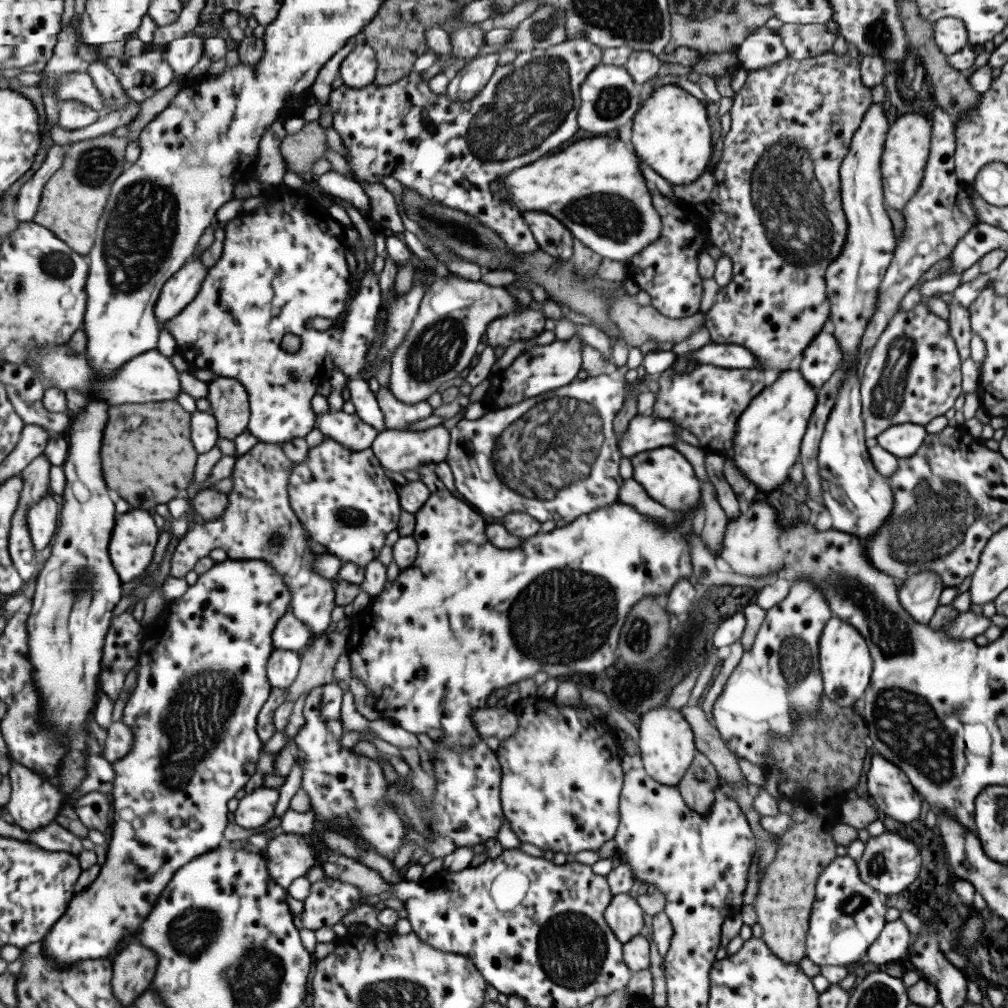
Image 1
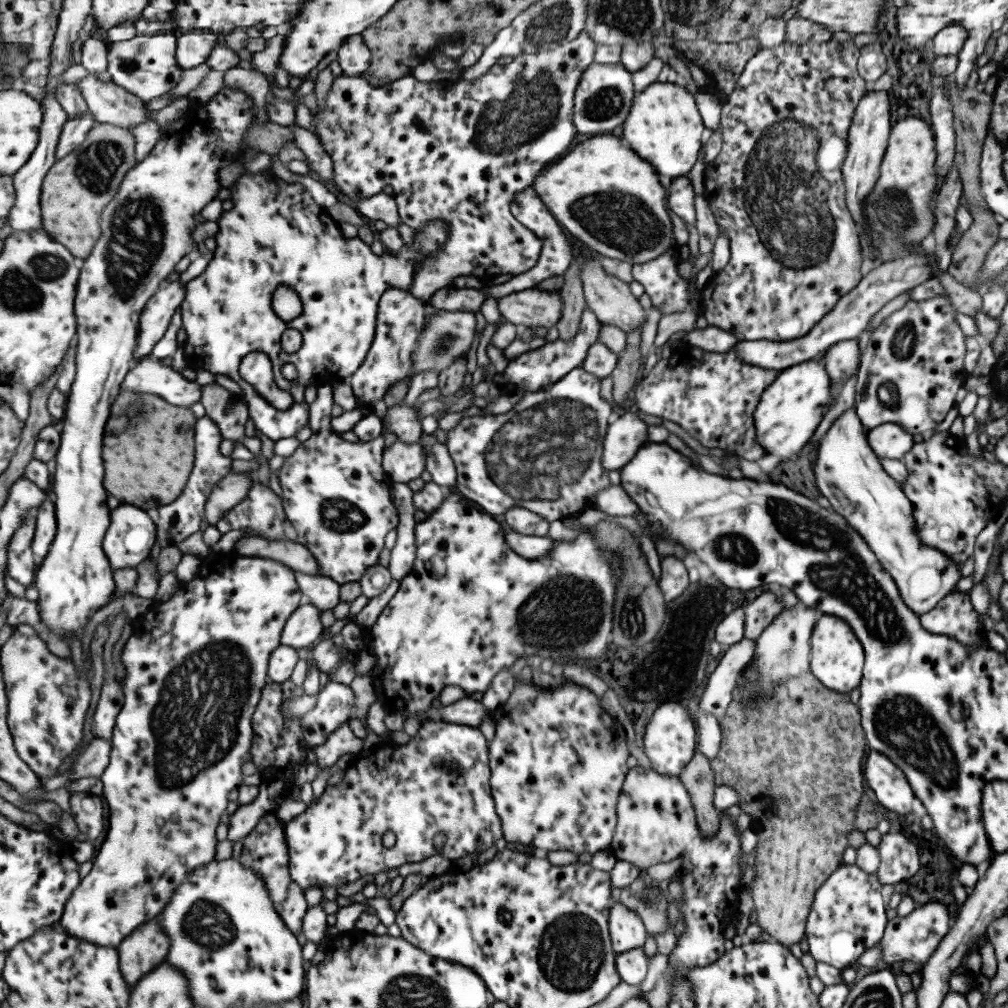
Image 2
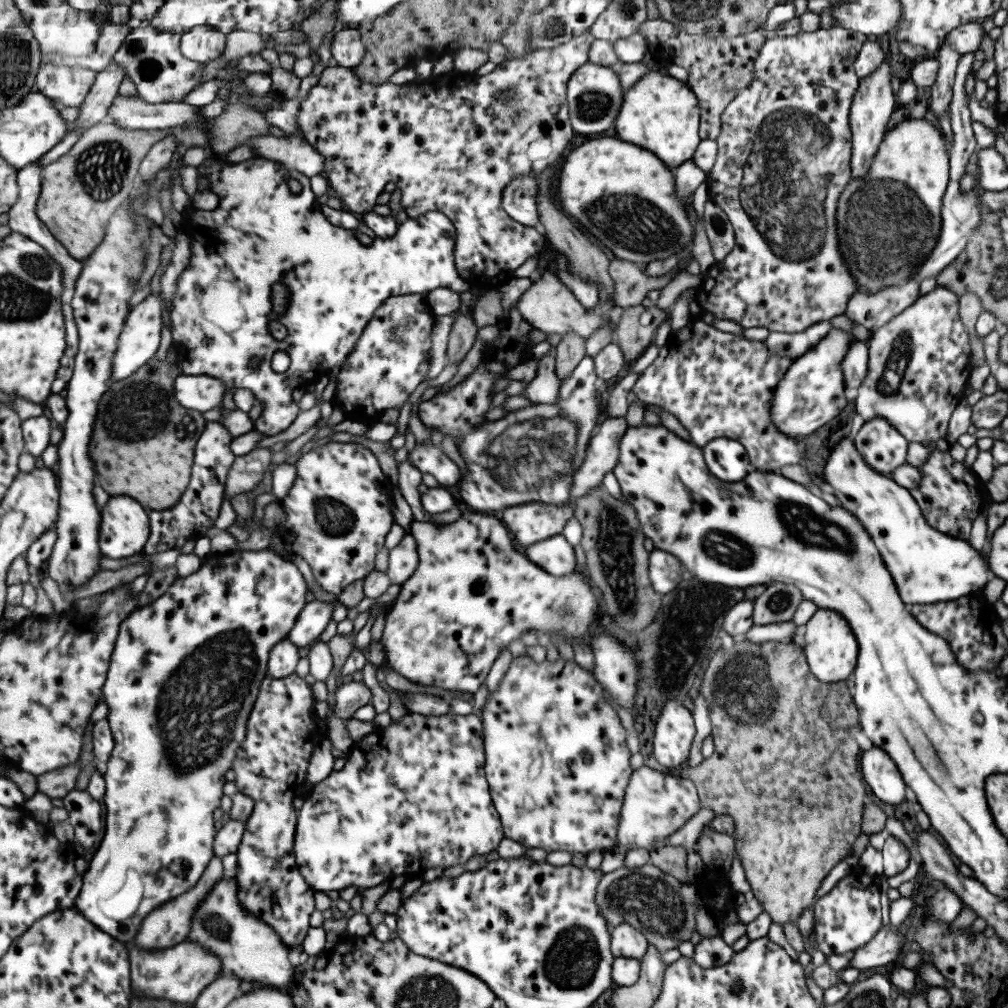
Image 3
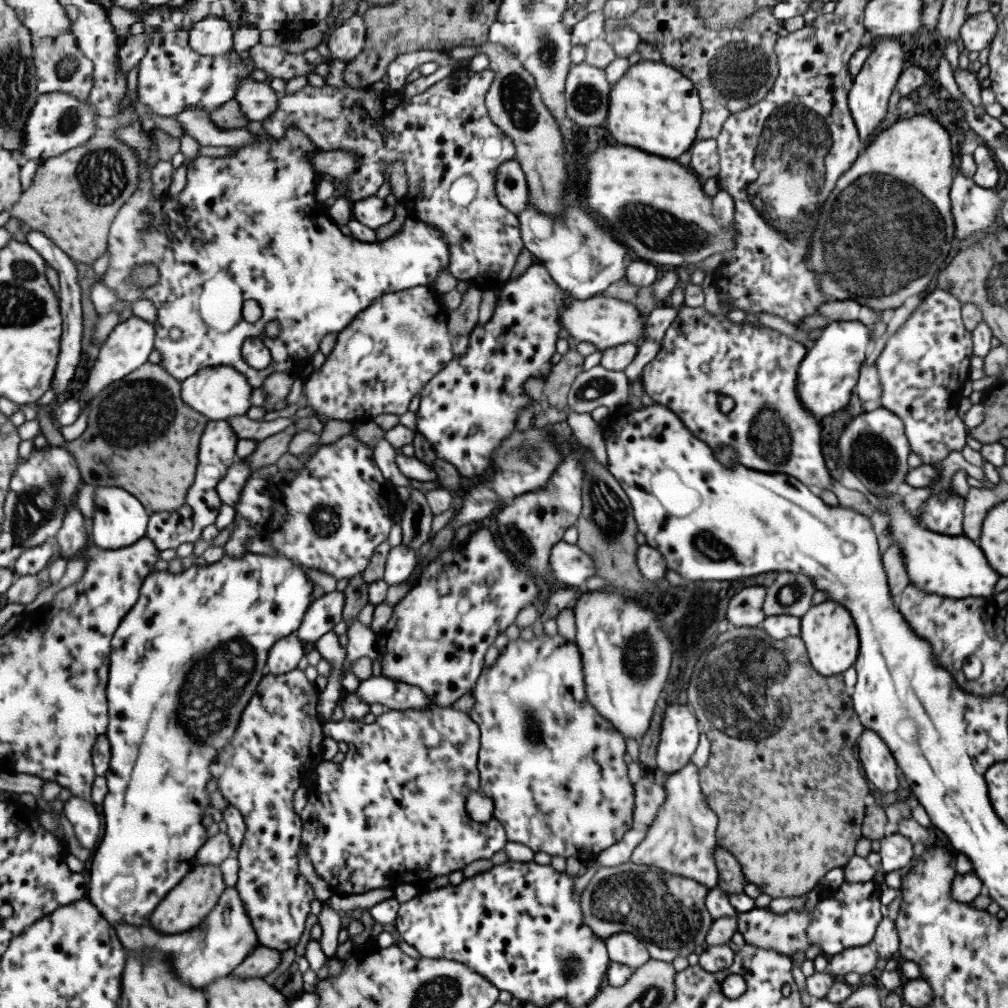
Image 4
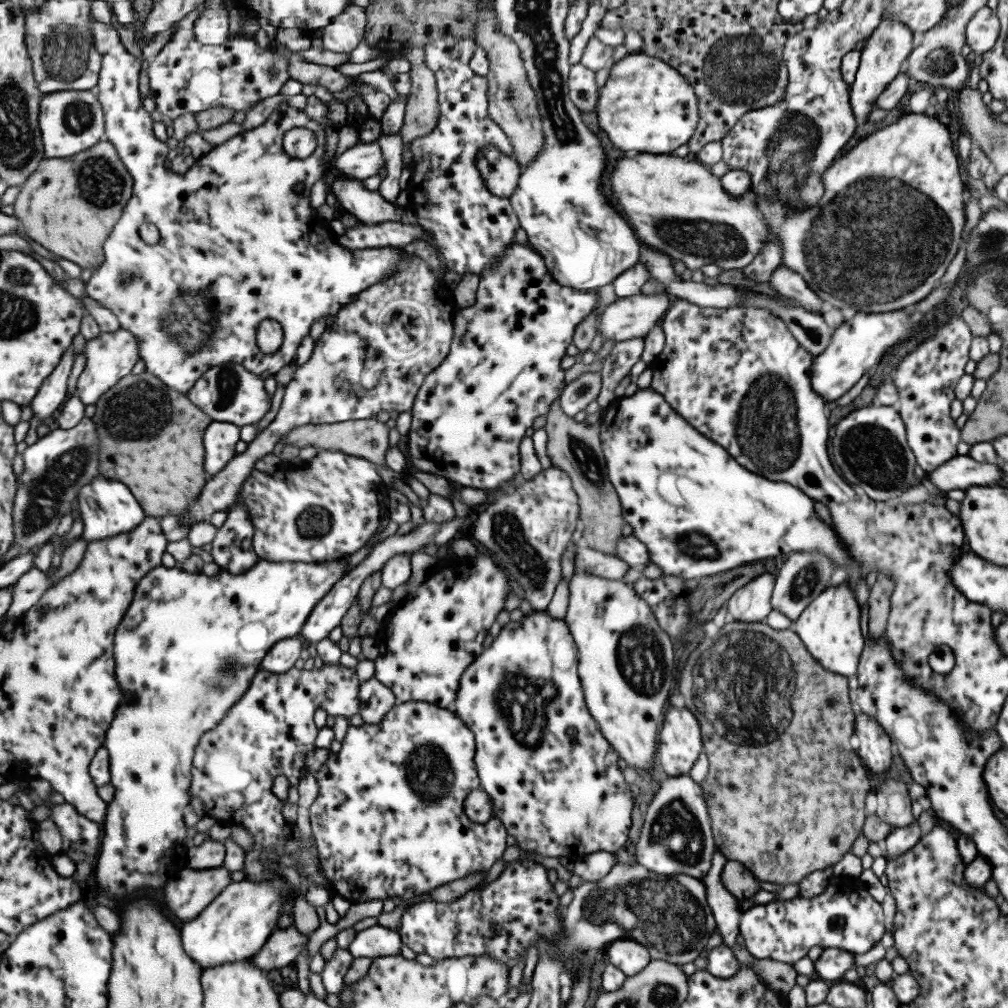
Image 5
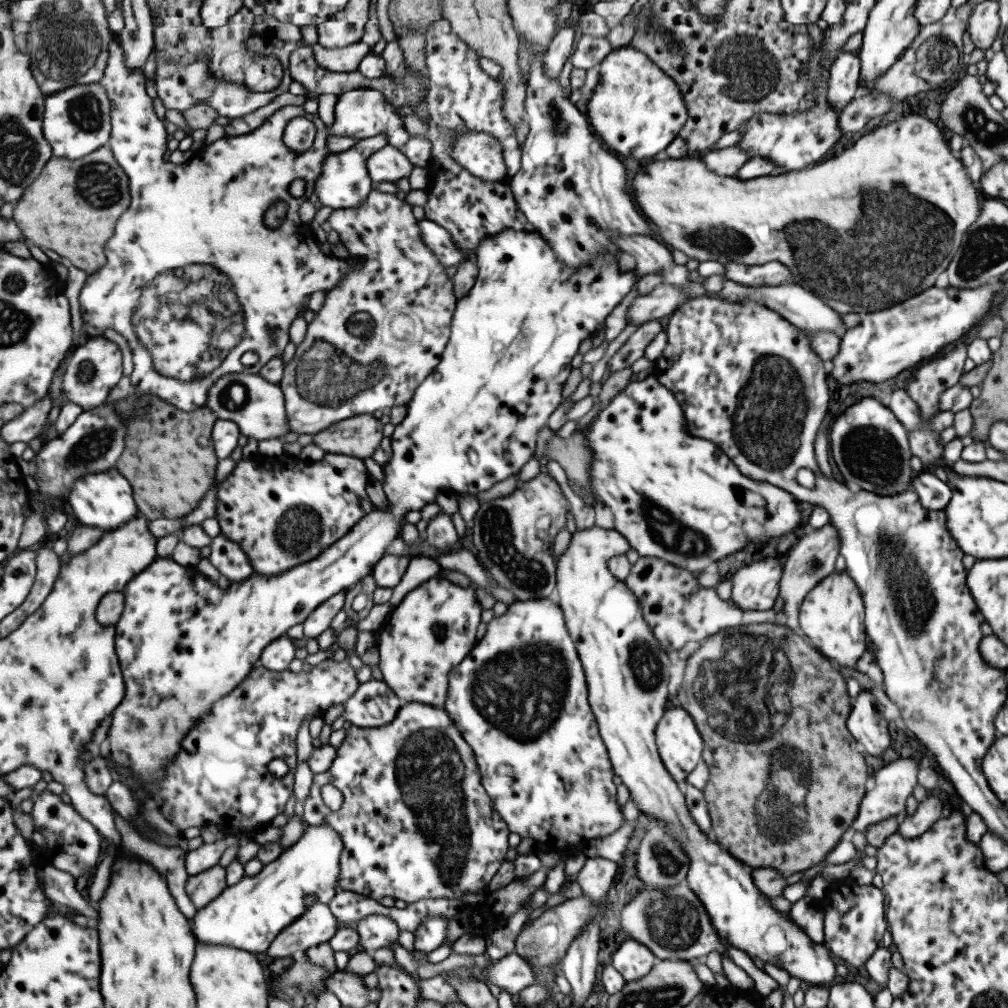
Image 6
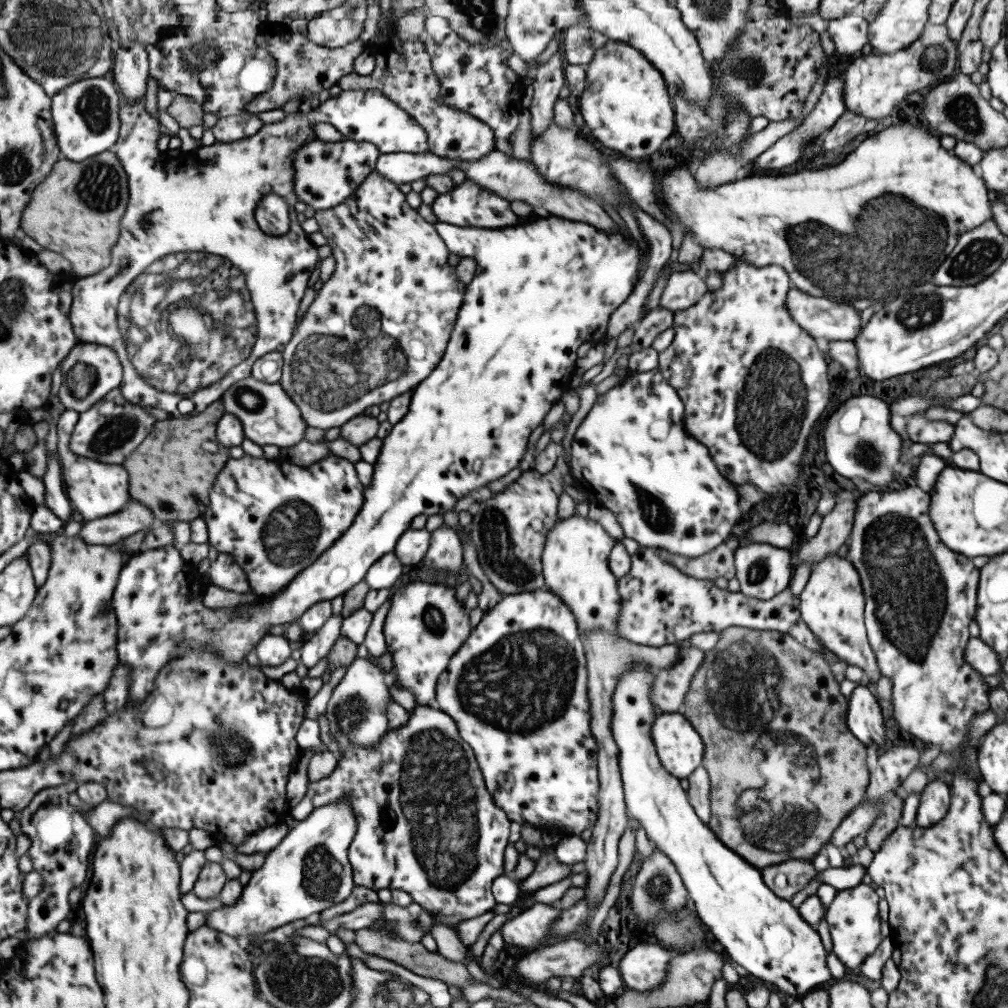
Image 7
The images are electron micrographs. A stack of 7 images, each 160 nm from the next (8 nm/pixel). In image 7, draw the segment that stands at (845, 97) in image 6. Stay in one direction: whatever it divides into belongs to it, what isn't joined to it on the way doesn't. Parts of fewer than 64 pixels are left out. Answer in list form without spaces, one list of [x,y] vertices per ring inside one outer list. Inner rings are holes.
[[[840,72],[833,76],[829,76],[824,84],[823,92],[819,95],[816,105],[813,110],[799,123],[799,126],[790,134],[779,138],[771,147],[764,150],[759,157],[753,162],[753,174],[758,170],[781,170],[784,167],[789,167],[802,158],[803,150],[809,147],[809,143],[813,139],[817,139],[830,129],[833,123],[843,114],[844,104],[842,101],[842,78]]]

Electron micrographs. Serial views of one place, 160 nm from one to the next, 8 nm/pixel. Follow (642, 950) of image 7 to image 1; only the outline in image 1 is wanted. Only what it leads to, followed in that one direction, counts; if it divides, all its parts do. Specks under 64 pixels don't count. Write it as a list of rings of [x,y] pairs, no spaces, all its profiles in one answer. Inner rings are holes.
[[[627,893],[612,895],[604,910],[604,921],[621,944],[629,942],[644,928],[642,911]]]

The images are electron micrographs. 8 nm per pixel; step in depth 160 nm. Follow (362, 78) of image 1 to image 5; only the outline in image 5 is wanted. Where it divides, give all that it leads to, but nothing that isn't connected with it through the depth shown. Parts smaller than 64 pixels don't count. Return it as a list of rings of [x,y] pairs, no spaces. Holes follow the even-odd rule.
[[[347,5],[321,31],[322,48],[336,53],[349,53],[364,40],[366,14],[364,8]]]

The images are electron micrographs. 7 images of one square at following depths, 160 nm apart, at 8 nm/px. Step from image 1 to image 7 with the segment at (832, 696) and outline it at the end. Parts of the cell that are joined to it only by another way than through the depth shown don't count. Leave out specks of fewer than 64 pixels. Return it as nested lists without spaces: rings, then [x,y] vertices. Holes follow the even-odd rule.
[[[836,553],[824,556],[810,570],[808,581],[799,596],[799,618],[815,636],[818,644],[848,665],[857,666],[869,685],[880,678],[876,658],[869,647],[864,628],[864,596],[860,578],[853,565]]]

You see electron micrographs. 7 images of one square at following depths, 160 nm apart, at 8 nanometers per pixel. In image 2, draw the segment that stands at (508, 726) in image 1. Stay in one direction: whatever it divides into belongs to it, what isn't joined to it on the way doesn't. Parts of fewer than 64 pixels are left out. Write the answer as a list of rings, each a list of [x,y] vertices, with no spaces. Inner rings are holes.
[[[463,697],[446,706],[440,705],[436,716],[443,722],[478,728],[481,719],[485,714],[487,715],[487,712],[488,710],[479,701]]]

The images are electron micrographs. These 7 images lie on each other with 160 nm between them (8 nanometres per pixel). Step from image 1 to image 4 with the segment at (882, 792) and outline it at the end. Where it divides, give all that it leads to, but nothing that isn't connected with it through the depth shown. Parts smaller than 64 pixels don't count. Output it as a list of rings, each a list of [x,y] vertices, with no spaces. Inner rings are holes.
[[[863,729],[858,737],[857,758],[867,780],[879,792],[895,792],[898,766],[887,746],[869,729]]]

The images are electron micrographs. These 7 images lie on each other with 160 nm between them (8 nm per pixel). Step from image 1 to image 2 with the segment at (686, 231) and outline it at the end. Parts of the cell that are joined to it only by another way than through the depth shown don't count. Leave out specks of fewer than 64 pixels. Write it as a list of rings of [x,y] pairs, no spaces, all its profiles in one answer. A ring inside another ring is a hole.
[[[666,250],[654,260],[631,266],[631,278],[643,286],[661,316],[681,312],[688,304],[689,280],[679,277],[677,265],[671,250]]]

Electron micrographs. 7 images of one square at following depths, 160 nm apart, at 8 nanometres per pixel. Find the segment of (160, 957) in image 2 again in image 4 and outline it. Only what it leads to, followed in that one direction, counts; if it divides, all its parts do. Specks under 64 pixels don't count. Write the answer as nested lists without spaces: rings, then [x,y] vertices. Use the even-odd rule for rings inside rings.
[[[199,864],[187,873],[181,885],[175,886],[175,890],[167,894],[161,904],[158,904],[149,924],[155,930],[167,935],[187,932],[205,920],[206,914],[217,904],[219,895],[224,889],[223,875],[218,865]]]

